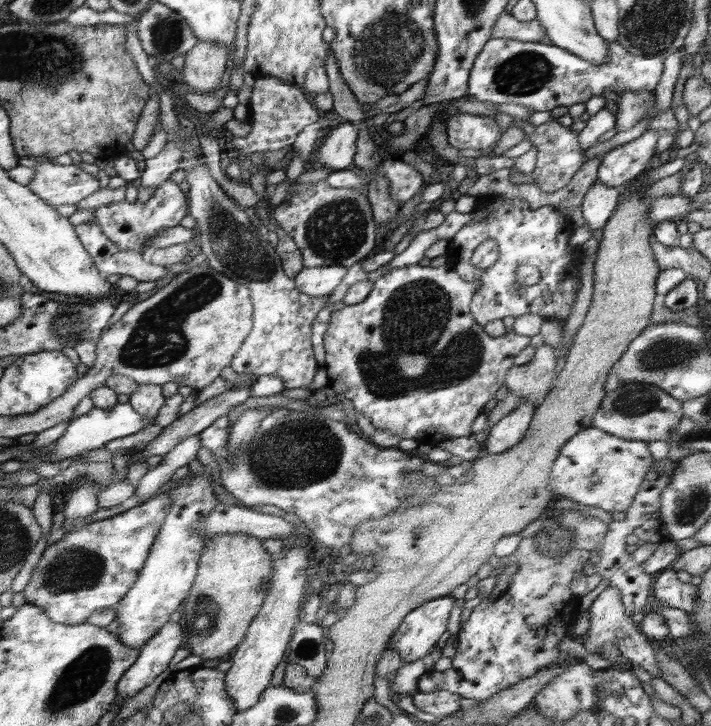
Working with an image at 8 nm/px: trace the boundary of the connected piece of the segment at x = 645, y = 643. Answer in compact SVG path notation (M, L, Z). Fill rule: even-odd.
M608 586L596 598L587 614L590 617L590 628L582 638L582 643L587 652L594 653L600 646L606 645L606 642L612 642L612 645L616 644L620 649L620 652L628 660L629 664L641 667L650 675L661 676L652 640L640 630L638 624L632 621L632 617L626 614L624 606L621 604L619 591L615 587Z

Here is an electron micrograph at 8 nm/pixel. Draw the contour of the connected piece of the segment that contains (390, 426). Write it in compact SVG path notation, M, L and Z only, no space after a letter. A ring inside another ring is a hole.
M421 264L390 269L373 282L364 302L333 311L324 336L325 368L329 386L352 401L375 428L412 438L418 444L436 444L448 438L472 435L472 424L504 384L515 358L530 344L530 337L508 332L500 338L488 335L471 313L471 301L480 281L466 282L451 266Z

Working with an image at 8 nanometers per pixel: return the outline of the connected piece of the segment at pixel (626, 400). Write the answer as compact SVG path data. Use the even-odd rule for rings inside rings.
M632 381L607 392L607 396L603 398L602 408L595 413L593 426L623 439L648 443L668 440L683 418L683 402L680 399L660 387Z

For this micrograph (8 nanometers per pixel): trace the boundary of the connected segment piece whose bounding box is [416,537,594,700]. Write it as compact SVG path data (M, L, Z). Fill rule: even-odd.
M523 538L514 555L502 559L500 568L478 582L484 599L457 633L458 646L452 656L452 668L426 672L419 678L416 692L450 690L461 698L486 700L524 678L535 677L547 666L555 666L555 662L568 655L558 649L558 644L567 636L575 638L573 624L579 612L579 600L574 600L570 582L578 572L581 575L588 572L593 559L594 552L576 548L569 548L555 558L545 555L537 538ZM510 563L518 565L518 571L509 588L497 598L488 599L499 575Z

